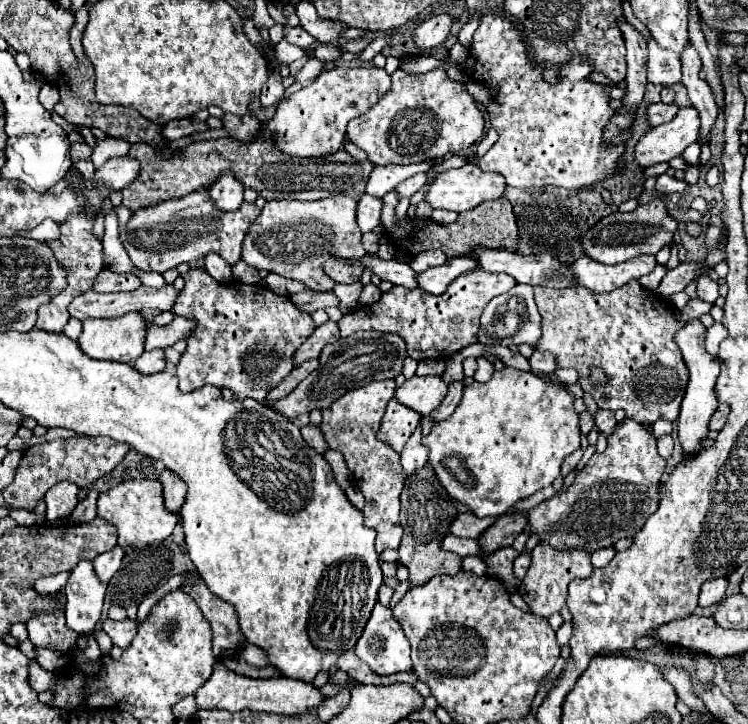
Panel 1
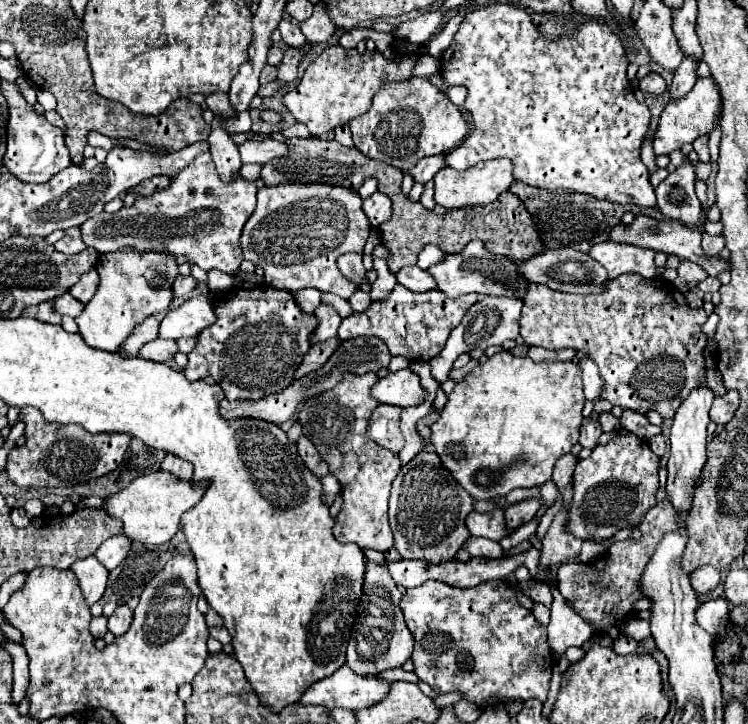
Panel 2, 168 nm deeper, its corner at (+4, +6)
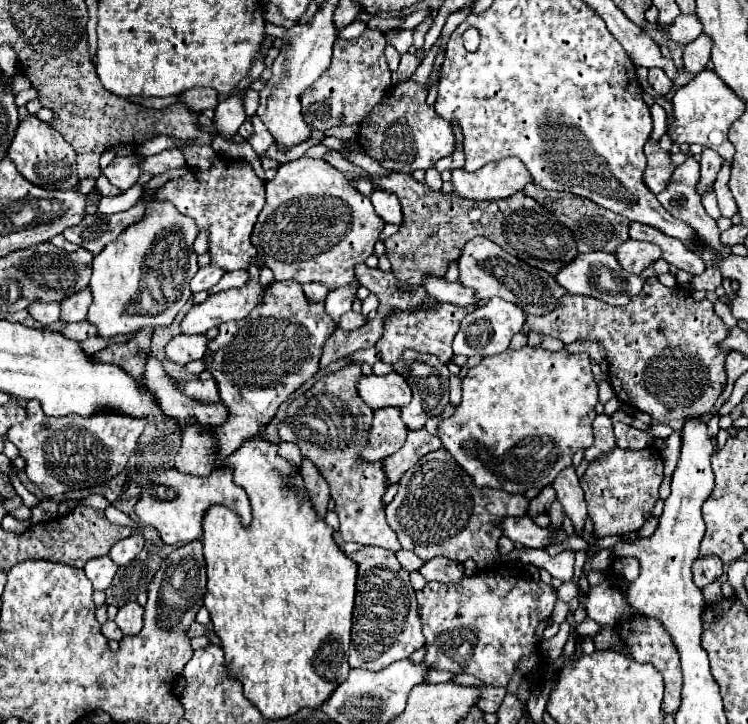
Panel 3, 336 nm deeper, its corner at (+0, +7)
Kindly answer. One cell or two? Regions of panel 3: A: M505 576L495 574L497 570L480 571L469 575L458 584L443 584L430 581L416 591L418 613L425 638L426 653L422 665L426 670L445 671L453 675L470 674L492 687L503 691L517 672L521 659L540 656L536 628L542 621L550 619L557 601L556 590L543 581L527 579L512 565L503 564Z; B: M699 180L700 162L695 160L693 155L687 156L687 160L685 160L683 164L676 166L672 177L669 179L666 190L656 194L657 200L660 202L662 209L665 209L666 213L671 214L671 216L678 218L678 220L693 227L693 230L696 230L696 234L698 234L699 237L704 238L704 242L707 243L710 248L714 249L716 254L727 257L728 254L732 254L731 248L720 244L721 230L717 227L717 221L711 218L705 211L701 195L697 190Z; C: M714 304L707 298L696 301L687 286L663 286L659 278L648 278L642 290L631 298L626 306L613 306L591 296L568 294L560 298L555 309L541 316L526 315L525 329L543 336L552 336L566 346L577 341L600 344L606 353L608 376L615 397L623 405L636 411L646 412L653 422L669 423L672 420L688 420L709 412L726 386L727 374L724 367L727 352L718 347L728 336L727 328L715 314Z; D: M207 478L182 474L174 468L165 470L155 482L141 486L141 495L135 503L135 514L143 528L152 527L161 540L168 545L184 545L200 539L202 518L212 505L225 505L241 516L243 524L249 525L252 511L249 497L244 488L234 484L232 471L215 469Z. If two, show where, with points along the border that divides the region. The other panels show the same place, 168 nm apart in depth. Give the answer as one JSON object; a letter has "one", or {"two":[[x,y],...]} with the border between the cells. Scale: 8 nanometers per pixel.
{"A":"one","B":"one","C":"one","D":"one"}

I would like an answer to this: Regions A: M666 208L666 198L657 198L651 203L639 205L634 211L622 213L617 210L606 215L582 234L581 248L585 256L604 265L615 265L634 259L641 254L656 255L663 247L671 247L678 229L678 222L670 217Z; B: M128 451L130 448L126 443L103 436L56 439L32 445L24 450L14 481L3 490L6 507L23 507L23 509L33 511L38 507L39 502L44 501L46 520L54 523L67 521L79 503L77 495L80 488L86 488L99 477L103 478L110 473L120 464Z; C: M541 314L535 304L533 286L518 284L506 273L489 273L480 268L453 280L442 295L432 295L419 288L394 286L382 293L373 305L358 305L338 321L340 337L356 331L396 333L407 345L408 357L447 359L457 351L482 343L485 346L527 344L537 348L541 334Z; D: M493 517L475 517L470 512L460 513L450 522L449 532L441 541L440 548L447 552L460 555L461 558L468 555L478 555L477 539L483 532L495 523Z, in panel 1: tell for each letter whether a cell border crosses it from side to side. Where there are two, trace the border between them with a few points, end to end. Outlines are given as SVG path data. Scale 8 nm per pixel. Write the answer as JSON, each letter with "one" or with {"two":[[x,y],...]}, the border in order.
{"A":"one","B":{"two":[[80,487],[70,480],[60,480],[44,495],[43,500]]},"C":{"two":[[517,284],[495,296],[484,307],[476,335],[478,342]]},"D":{"two":[[450,533],[455,536],[468,537],[475,540]]}}

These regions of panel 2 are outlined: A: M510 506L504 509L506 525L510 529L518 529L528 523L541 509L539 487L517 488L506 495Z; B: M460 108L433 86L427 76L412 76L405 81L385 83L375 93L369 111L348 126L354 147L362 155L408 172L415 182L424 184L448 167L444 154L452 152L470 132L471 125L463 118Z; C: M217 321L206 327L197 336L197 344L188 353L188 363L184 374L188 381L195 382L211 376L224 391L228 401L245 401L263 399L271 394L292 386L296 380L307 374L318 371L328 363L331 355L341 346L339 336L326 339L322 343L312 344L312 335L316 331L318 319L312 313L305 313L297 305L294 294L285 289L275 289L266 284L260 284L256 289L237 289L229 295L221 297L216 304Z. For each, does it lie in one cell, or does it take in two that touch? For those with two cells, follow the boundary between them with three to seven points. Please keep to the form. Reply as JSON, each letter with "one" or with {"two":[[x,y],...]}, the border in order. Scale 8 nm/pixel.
{"A":{"two":[[539,498],[532,496],[510,504]]},"B":{"two":[[443,154],[424,156],[408,172]]},"C":{"two":[[312,344],[295,371],[296,379]]}}

